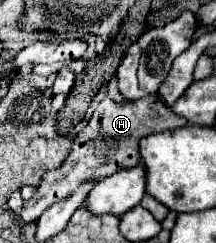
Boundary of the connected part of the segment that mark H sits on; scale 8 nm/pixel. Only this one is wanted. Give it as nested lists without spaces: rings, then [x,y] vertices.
[[[145,96],[133,104],[131,102],[117,104],[109,98],[101,100],[97,110],[93,112],[89,124],[75,138],[69,158],[63,162],[61,168],[47,172],[43,176],[41,186],[31,196],[31,200],[25,202],[25,206],[21,210],[21,220],[23,222],[37,222],[39,216],[51,204],[69,196],[69,192],[73,192],[73,188],[77,188],[77,184],[81,184],[81,180],[85,180],[85,178],[101,180],[105,176],[111,176],[117,170],[137,166],[141,162],[141,154],[139,154],[139,140],[141,138],[149,136],[149,134],[163,132],[163,130],[181,128],[185,124],[187,124],[187,120],[183,116],[175,114],[167,104],[163,104],[159,100],[159,96]]]

